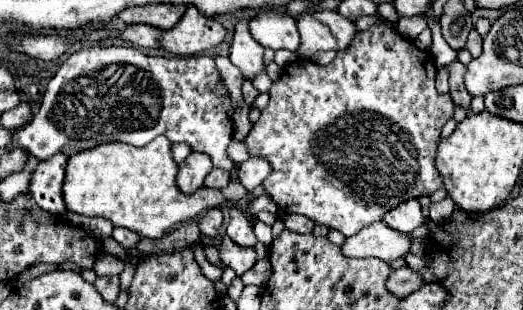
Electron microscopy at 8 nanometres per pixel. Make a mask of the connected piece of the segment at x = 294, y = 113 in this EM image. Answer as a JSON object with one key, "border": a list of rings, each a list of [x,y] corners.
{"border":[[[382,24],[360,32],[346,52],[338,52],[328,66],[318,66],[300,58],[284,68],[284,74],[272,84],[270,102],[260,120],[246,136],[252,156],[264,156],[272,164],[264,188],[282,212],[302,214],[354,236],[368,224],[402,204],[404,200],[430,196],[444,186],[436,172],[436,152],[442,126],[454,116],[450,94],[438,94],[434,88],[436,66],[430,52],[414,46],[400,36],[394,26]]]}

